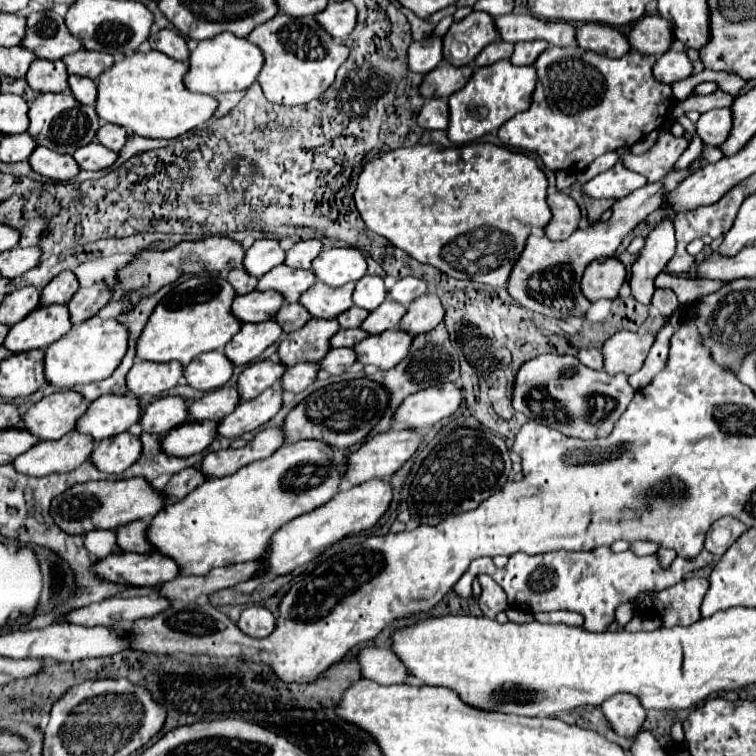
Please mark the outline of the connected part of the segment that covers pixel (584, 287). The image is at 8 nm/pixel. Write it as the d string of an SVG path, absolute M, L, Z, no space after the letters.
M615 256L601 258L591 262L585 268L585 274L581 280L581 292L591 302L599 298L613 300L617 298L619 288L623 286L625 280L627 280L625 266Z

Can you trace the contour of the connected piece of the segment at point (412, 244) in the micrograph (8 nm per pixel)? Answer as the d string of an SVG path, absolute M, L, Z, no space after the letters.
M473 142L473 144L463 144L463 146L451 146L451 148L443 148L439 144L427 144L427 146L415 144L411 148L391 150L391 152L383 154L383 156L379 156L379 158L367 162L363 166L363 172L359 174L353 200L355 200L355 206L357 206L365 226L369 230L373 230L375 234L387 238L393 246L405 250L411 258L415 258L415 260L419 260L423 264L431 264L437 270L441 270L447 276L457 278L457 280L475 280L475 282L481 282L481 284L505 288L505 282L509 280L509 270L513 268L513 262L517 262L531 228L533 226L545 228L545 224L551 218L551 210L549 210L549 206L545 202L545 190L547 190L545 174L539 170L535 160L525 156L525 154L511 152L507 148L501 148L501 146L495 146L495 144L489 144L489 142Z

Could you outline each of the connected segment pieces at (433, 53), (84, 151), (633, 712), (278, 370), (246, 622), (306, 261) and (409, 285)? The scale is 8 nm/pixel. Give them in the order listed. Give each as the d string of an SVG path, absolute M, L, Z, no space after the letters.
M429 36L421 42L411 42L411 46L407 50L409 70L413 70L417 74L431 72L441 60L443 60L441 38L437 38L437 36Z
M91 142L91 144L75 150L73 158L77 160L77 164L83 170L103 170L103 168L113 166L113 162L117 160L117 152L105 148L97 142Z
M615 694L601 704L601 710L611 722L613 730L625 738L633 738L647 716L639 698L635 698L633 694Z
M263 360L247 366L237 380L237 392L241 396L241 402L251 400L259 396L263 390L277 384L277 378L281 378L283 372L285 372L285 366L281 366L279 362Z
M249 606L241 612L237 626L251 638L267 638L275 630L275 616L263 606Z
M305 240L295 244L291 250L287 250L283 264L289 268L303 268L309 270L313 258L321 252L321 242L319 240Z
M407 276L407 278L399 280L393 288L389 288L389 294L387 294L387 296L389 296L393 302L399 302L399 304L403 304L403 306L409 306L415 298L423 296L425 292L427 292L427 286L425 286L423 280L417 280L417 278Z

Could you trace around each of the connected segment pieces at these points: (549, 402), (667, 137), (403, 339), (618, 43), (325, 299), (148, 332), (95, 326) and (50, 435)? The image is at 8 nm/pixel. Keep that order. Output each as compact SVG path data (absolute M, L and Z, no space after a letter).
M541 354L521 364L513 382L515 410L559 430L565 436L595 438L611 434L615 422L627 410L635 390L629 386L623 374L609 376L603 370L591 370L583 366L575 356L567 354Z
M661 130L657 142L651 146L651 150L647 150L645 154L629 154L623 158L625 168L643 174L649 182L657 182L665 176L665 172L669 172L677 158L683 154L683 150L687 148L687 140L681 136L673 136L669 130Z
M385 330L381 334L367 336L357 346L353 346L357 354L357 362L363 366L377 366L381 370L393 368L405 354L409 352L409 342L413 338L403 330Z
M595 22L579 26L575 38L583 50L593 50L609 58L621 58L631 48L621 32L617 32L611 26L601 26Z
M315 282L305 294L301 294L299 304L309 310L313 318L337 318L337 314L349 310L353 306L351 294L353 294L353 282L349 286L339 286L331 288L325 286L323 282Z
M195 276L175 286L163 302L153 310L147 326L137 340L137 358L147 362L171 362L177 360L187 366L195 356L211 350L223 350L225 342L237 334L241 322L229 314L229 306L235 294L223 276Z
M93 316L77 326L73 326L69 330L69 334L65 334L65 338L57 340L53 346L49 346L45 350L45 380L51 386L57 388L73 388L77 384L91 384L91 382L101 382L105 378L109 378L113 374L113 370L119 366L121 358L125 356L127 350L127 330L123 324L119 324L117 320L101 320L99 316Z
M61 390L33 404L25 414L21 414L21 422L23 428L39 440L57 440L73 430L73 422L77 422L77 416L81 416L85 408L87 404L81 394Z

